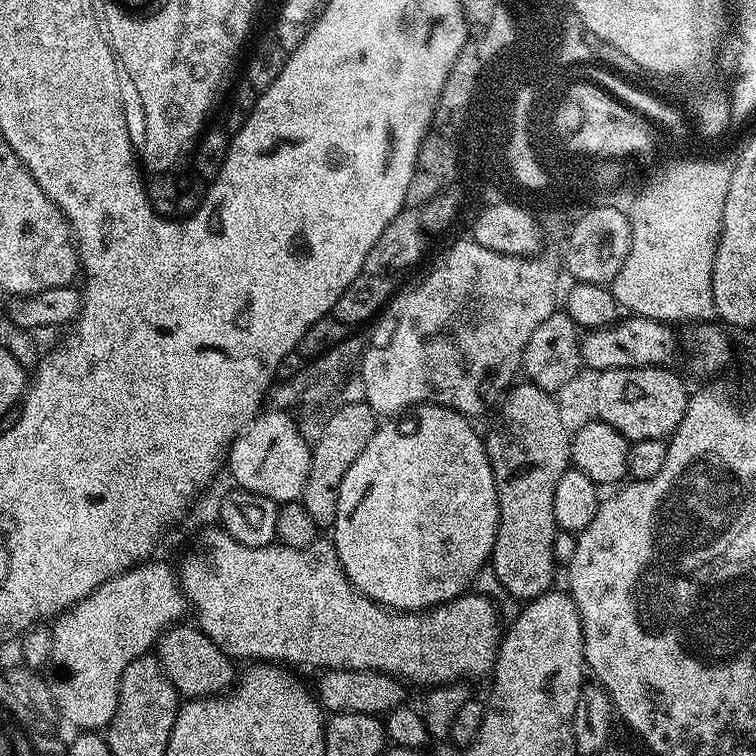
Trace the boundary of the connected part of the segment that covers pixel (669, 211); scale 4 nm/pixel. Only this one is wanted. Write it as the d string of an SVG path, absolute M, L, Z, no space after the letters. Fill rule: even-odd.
M727 159L718 164L677 164L663 180L651 181L648 189L630 207L632 241L622 270L610 285L625 313L651 320L708 322L716 316L712 297L714 258L720 241L720 216L724 196L730 190L733 165Z

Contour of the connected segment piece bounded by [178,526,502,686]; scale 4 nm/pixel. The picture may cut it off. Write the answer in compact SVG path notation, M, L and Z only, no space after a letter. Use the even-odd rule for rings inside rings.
M219 526L205 527L204 545L196 548L193 552L188 552L178 564L178 579L180 587L184 589L184 595L187 603L196 607L196 620L200 631L213 640L222 651L235 658L237 661L248 660L244 662L279 662L284 666L293 666L292 664L305 664L308 668L315 670L370 670L371 672L384 672L387 676L394 676L401 682L412 684L428 684L435 686L437 684L450 684L453 682L473 682L479 676L487 677L496 666L496 651L500 648L502 639L502 624L500 628L500 616L496 613L496 608L491 604L493 602L487 595L465 594L457 596L454 600L449 600L446 604L439 604L437 608L429 608L423 612L397 612L391 608L384 607L383 604L375 604L371 598L364 596L360 591L350 583L346 574L342 570L342 562L336 553L336 545L331 542L317 542L306 546L305 548L291 548L279 542L272 544L257 543L255 548L242 546L230 534Z

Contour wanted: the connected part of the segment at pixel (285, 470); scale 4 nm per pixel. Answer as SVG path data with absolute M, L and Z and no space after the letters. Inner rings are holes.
M264 410L244 431L228 452L226 468L235 480L235 487L244 488L261 496L265 502L276 500L277 505L299 500L306 486L306 474L310 474L312 450L304 441L300 428L284 410Z

